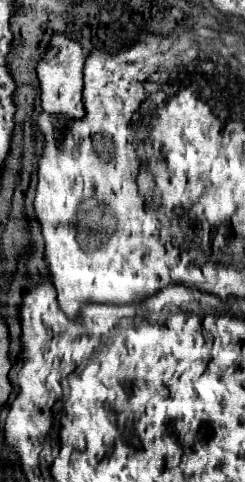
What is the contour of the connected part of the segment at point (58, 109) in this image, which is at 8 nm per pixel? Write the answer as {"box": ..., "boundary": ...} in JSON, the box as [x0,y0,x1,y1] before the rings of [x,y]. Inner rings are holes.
{"box":[36,34,84,118],"boundary":[[[52,34],[50,44],[40,58],[40,64],[36,66],[38,80],[40,80],[40,100],[44,112],[70,116],[70,118],[82,118],[84,106],[82,106],[82,66],[84,66],[84,50],[78,44],[78,40],[72,40],[64,34]]]}

